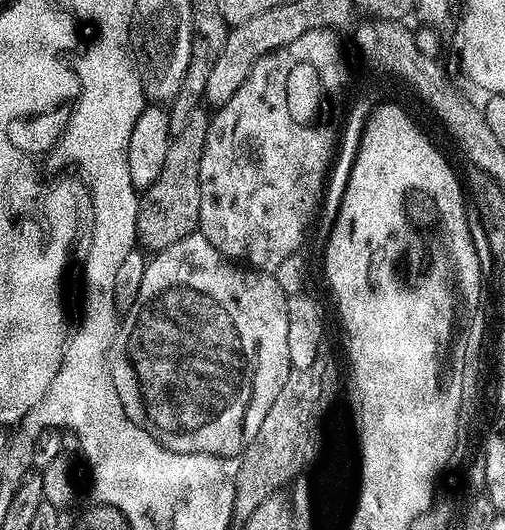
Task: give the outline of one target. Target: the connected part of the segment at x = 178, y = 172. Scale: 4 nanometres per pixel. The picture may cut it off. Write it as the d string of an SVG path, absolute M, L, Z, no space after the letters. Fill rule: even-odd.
M204 106L195 108L191 117L187 117L187 125L183 133L172 136L167 149L167 158L163 160L163 170L150 187L144 188L137 204L137 237L142 248L156 253L175 245L175 241L183 241L198 230L199 221L199 161L203 161L203 149L207 145L210 112Z

